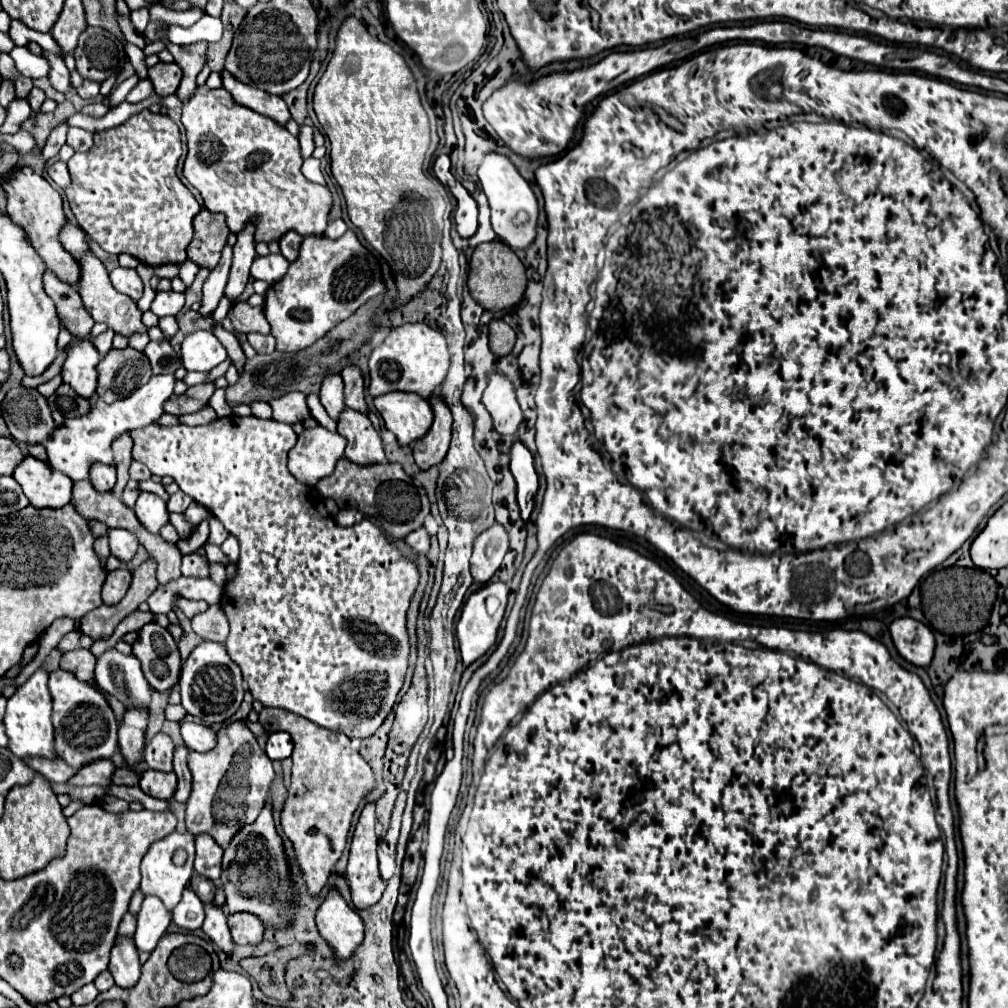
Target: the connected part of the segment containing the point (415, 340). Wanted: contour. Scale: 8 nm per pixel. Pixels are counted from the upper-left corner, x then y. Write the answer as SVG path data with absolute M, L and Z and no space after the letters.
M406 323L390 329L388 337L374 347L368 367L370 367L370 395L382 395L388 391L414 391L428 399L436 393L438 385L444 381L448 371L450 353L442 333L424 323Z

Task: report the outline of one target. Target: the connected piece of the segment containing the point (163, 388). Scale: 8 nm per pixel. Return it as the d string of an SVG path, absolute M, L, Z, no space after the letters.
M154 375L142 389L136 389L128 399L120 399L116 403L104 403L98 399L84 421L66 421L60 429L52 433L52 437L44 443L48 451L48 463L52 469L68 475L72 481L80 481L88 477L88 469L92 463L114 463L112 459L112 441L122 433L138 427L146 427L154 423L164 413L162 405L174 391L174 375Z

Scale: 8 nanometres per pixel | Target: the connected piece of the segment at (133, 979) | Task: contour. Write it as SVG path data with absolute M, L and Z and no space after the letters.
M126 937L116 939L116 945L112 947L108 971L112 973L116 985L122 989L130 989L138 983L140 963L138 963L136 945L132 939L126 939Z

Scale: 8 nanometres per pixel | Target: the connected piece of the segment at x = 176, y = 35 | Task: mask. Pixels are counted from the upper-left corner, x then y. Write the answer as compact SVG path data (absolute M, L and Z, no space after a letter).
M202 15L202 19L198 23L194 23L192 27L184 29L178 25L170 25L170 33L168 39L172 43L196 43L196 41L208 41L208 43L216 43L222 39L222 21L220 17L212 17L212 15Z

